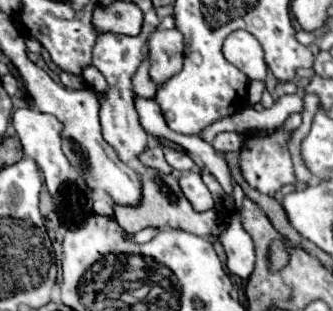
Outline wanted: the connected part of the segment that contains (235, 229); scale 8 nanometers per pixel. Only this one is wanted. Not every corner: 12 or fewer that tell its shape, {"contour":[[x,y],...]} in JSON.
{"contour":[[234,185],[231,217],[219,241],[227,253],[229,273],[247,279],[255,253],[241,227],[239,205],[245,194]]}

